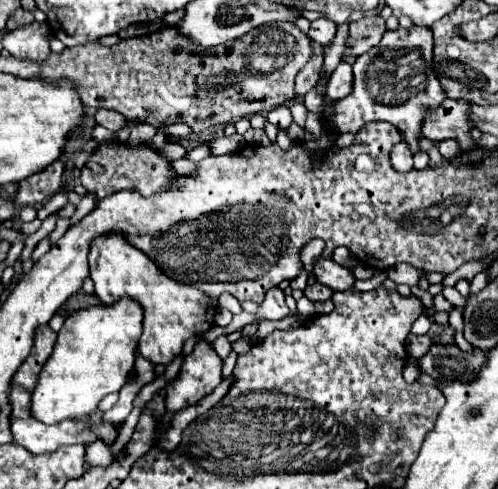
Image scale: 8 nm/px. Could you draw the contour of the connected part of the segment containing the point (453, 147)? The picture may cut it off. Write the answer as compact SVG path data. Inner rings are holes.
M453 139L439 142L438 149L446 160L455 158L460 152L457 142Z

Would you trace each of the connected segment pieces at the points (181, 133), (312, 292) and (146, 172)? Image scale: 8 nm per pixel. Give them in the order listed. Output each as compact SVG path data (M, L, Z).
M176 123L172 125L166 125L164 128L165 135L167 137L183 138L192 133L192 129L184 123Z
M312 283L312 285L308 285L306 289L304 289L304 295L310 299L310 301L326 301L326 299L330 299L332 297L332 289L330 287L324 287L322 283Z
M120 141L100 143L94 155L82 167L82 175L80 175L80 181L84 189L88 191L88 195L96 195L98 201L122 189L134 189L140 195L150 197L160 191L168 191L176 187L176 179L178 175L170 167L170 161L164 159L156 149L146 145L134 145L134 149L130 149L130 145Z

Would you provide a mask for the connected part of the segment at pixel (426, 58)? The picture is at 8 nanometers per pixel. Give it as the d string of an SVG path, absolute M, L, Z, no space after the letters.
M428 27L386 31L378 47L372 47L372 51L354 61L354 89L348 97L330 105L332 113L328 121L326 117L322 119L326 131L334 135L358 133L368 121L388 121L398 127L412 153L420 151L418 141L422 139L424 117L446 99L446 91L434 73L432 45L432 31Z

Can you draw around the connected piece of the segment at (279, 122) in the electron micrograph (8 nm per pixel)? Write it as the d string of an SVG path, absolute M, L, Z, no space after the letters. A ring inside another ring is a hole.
M276 107L268 113L268 121L272 125L276 125L278 129L286 129L290 123L292 123L292 115L290 115L290 109L288 107Z

